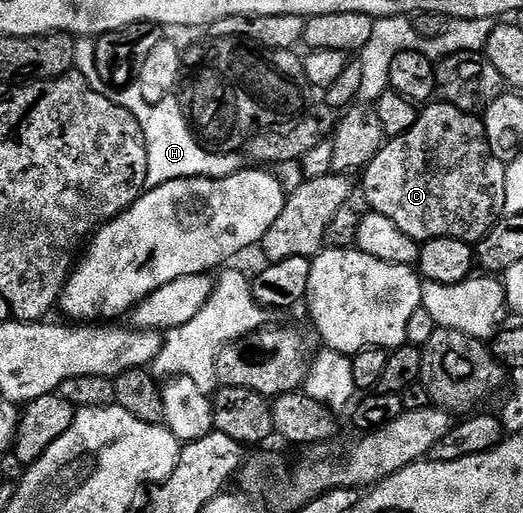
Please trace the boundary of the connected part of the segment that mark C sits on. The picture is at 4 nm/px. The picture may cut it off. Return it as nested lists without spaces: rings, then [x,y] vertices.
[[[431,102],[420,111],[413,130],[392,136],[375,157],[362,169],[361,191],[366,207],[377,214],[385,214],[409,238],[420,242],[433,238],[457,238],[478,242],[504,215],[505,174],[507,164],[493,154],[485,126],[478,115],[462,112],[457,106]]]

